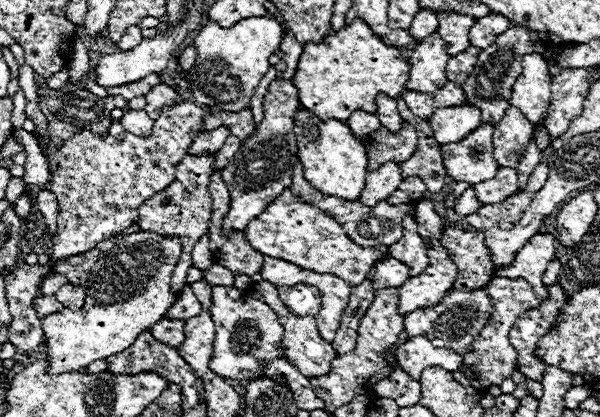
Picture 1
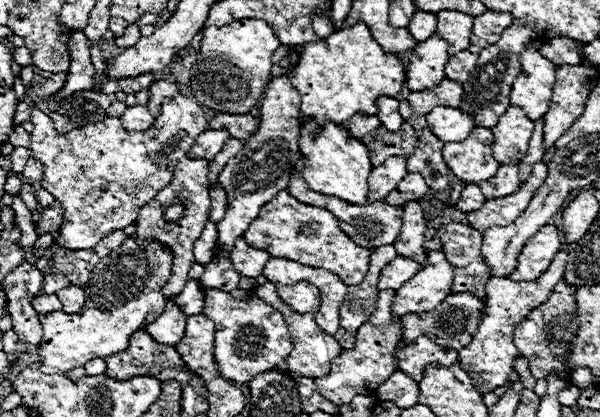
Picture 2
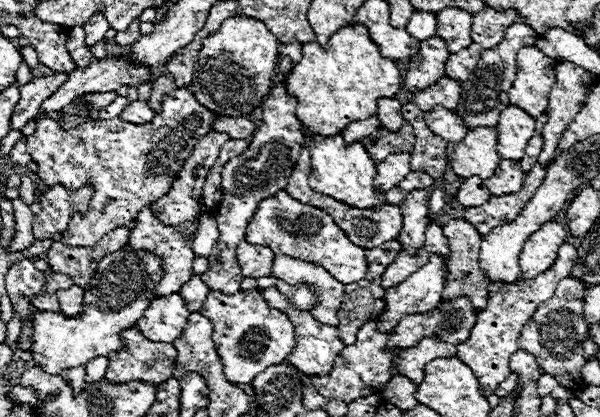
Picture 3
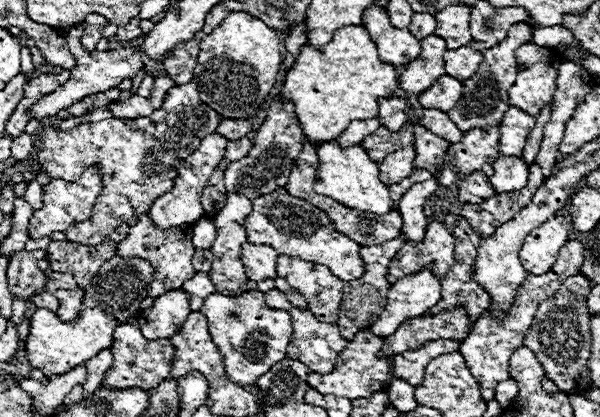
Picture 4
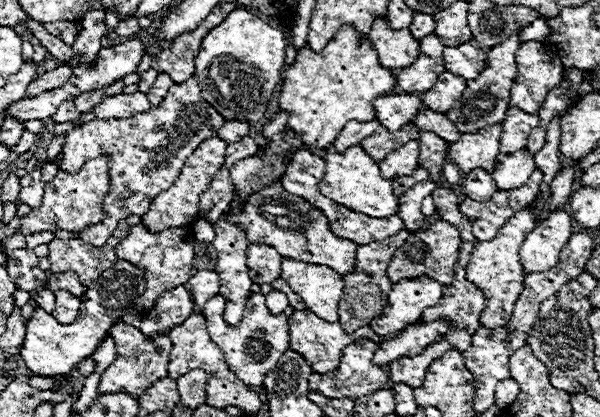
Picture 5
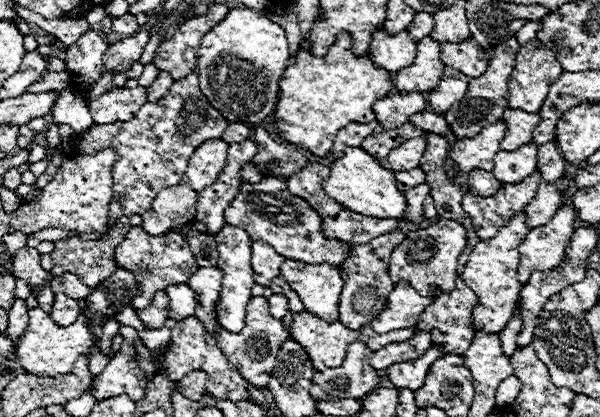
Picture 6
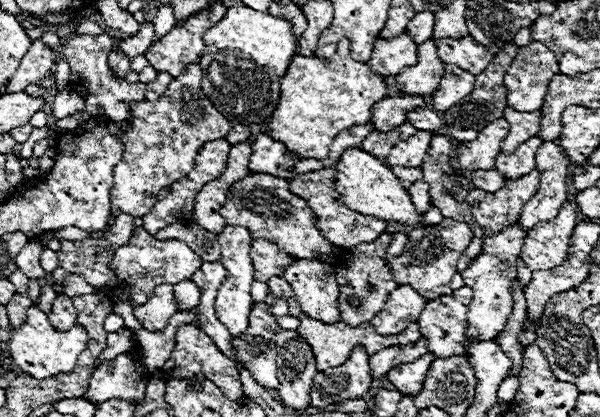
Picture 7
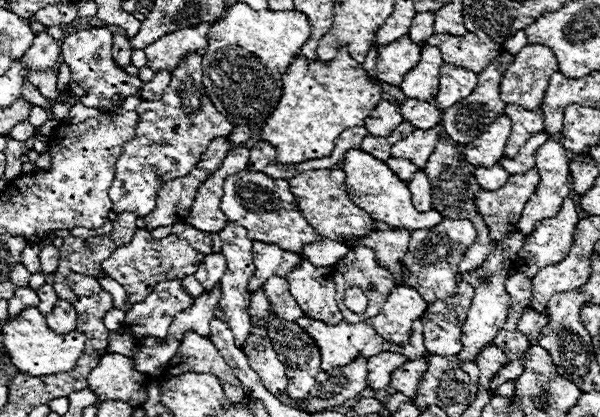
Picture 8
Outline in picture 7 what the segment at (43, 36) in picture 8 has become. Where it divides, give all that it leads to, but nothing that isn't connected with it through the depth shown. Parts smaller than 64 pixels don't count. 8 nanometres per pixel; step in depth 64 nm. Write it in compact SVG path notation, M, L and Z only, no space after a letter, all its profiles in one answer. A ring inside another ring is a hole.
M40 38L36 42L32 42L30 50L26 52L26 56L22 58L16 74L10 80L10 92L22 92L30 82L38 82L42 80L54 66L56 58L54 58L54 50L44 44Z

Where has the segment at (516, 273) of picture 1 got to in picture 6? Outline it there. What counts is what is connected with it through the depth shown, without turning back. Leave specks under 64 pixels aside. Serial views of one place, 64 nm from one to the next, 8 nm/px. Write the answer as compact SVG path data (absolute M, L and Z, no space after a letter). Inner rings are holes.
M564 204L548 224L536 226L528 232L526 240L520 244L518 278L522 284L530 278L532 272L552 270L562 262L566 246L570 244L570 236L574 232L574 222L574 208Z

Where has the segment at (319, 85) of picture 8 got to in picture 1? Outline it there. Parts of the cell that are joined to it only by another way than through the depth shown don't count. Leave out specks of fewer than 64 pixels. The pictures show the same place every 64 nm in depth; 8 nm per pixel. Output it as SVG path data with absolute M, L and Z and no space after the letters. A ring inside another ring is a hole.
M354 20L342 32L328 34L320 44L304 44L300 64L292 76L298 88L302 108L314 112L320 120L348 120L352 112L376 112L374 98L382 92L386 96L400 96L408 82L408 62L398 48L388 48L364 20Z

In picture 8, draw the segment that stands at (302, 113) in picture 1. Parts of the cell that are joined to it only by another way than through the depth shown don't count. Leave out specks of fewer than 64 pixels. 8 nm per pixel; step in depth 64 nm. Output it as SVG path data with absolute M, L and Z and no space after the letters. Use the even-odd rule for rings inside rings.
M364 150L346 152L346 160L340 164L340 168L346 172L346 186L348 186L350 200L358 208L368 212L374 220L390 224L392 228L408 230L408 232L414 232L420 228L434 228L442 222L442 214L436 210L418 212L412 204L406 182L402 182L382 160L370 156L368 152L364 152Z

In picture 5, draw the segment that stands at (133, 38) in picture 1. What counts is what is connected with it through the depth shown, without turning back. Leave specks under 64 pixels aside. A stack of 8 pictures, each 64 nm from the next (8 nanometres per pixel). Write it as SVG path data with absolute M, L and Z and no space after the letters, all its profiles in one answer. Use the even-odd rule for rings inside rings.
M130 16L130 18L126 18L126 20L120 20L114 32L116 32L118 36L134 36L136 32L140 32L140 26L138 26L136 18Z

